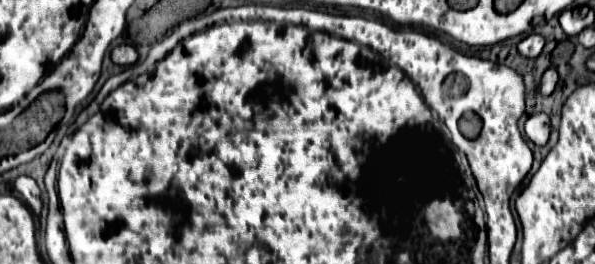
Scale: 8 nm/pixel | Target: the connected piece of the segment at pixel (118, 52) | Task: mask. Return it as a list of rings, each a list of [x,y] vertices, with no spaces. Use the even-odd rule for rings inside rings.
[[[127,44],[117,46],[111,50],[111,60],[119,66],[131,66],[137,62],[137,50],[133,46],[127,46]]]

